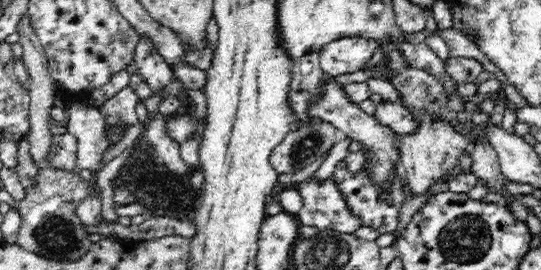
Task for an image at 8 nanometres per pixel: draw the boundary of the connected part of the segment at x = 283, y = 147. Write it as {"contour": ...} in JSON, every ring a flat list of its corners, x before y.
{"contour":[[321,123,320,127,309,127,303,131,290,130,272,150,269,160,271,169,277,176,293,174,327,154,339,137,329,123]]}

